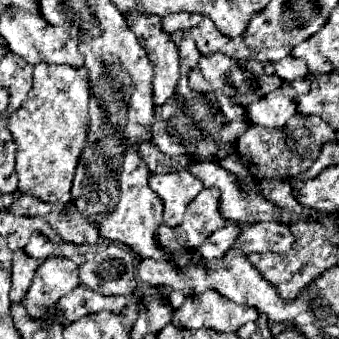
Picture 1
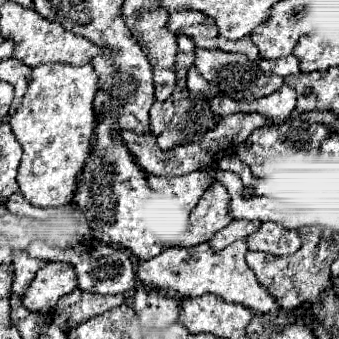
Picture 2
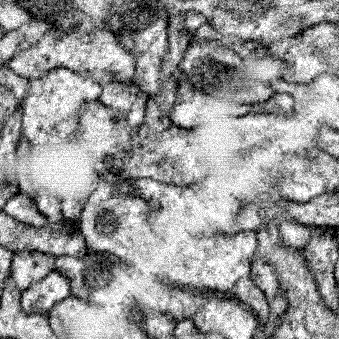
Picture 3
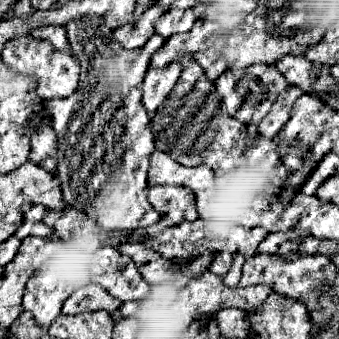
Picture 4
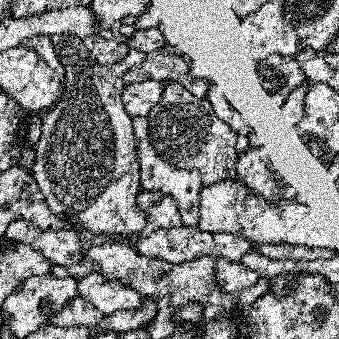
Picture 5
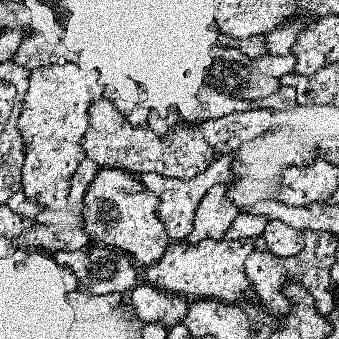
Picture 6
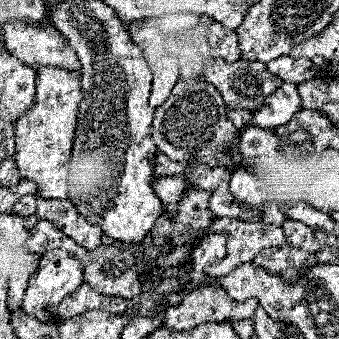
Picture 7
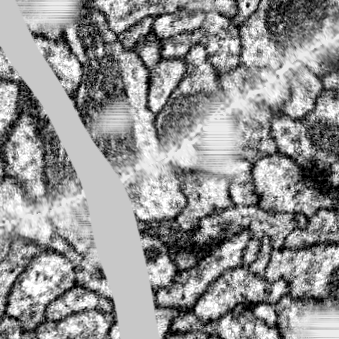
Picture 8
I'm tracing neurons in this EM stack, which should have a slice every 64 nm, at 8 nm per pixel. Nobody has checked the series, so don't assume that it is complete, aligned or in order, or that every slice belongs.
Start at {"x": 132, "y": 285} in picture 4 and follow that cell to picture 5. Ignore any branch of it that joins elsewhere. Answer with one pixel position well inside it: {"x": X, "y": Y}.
{"x": 111, "y": 296}

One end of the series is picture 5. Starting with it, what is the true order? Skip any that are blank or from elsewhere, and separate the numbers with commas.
5, 4, 8, 7, 1, 2, 6, 3

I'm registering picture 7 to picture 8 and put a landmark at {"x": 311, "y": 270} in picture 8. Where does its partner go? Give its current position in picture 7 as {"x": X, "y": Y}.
{"x": 285, "y": 281}

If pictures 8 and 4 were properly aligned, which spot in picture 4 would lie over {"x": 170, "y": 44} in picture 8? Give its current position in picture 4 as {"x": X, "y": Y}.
{"x": 166, "y": 43}

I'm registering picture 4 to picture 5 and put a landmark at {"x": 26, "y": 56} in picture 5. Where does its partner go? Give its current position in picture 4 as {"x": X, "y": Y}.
{"x": 39, "y": 48}

